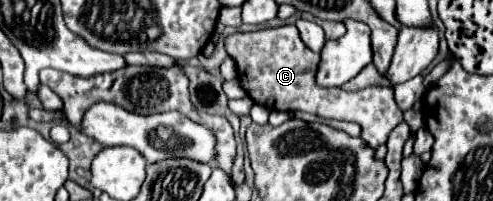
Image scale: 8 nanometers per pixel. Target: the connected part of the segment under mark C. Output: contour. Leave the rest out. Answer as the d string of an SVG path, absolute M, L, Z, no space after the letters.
M296 26L266 28L256 32L236 32L224 40L228 56L238 66L238 78L246 94L270 108L282 112L304 110L320 118L348 120L362 126L362 140L378 148L386 142L388 132L402 122L402 110L394 100L394 90L390 86L366 86L356 92L346 92L342 88L318 88L316 70L320 54L312 52L302 40Z

